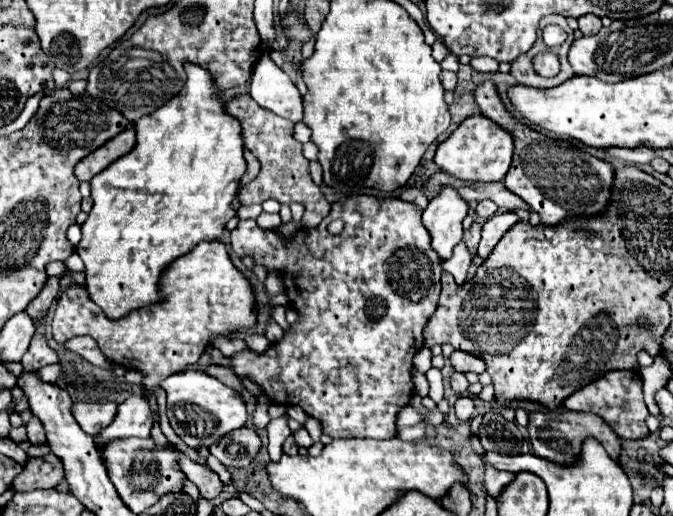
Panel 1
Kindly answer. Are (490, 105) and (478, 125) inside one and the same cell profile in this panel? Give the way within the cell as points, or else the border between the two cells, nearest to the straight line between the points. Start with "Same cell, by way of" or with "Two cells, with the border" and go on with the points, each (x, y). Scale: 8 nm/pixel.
Two cells, with the border (480, 114), (483, 114), (488, 120), (494, 121), (500, 128), (504, 129), (504, 132), (511, 134), (514, 143), (514, 153), (508, 171)

